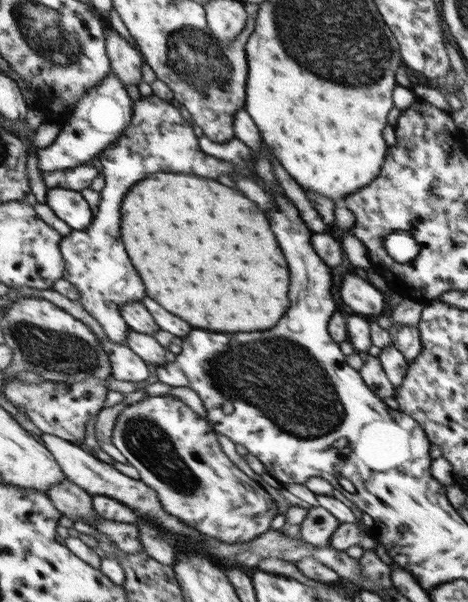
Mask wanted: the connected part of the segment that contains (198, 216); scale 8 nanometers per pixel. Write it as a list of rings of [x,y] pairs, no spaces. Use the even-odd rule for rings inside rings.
[[[161,173],[151,175],[145,179],[145,183],[133,187],[129,193],[129,199],[125,199],[125,243],[129,243],[129,253],[133,255],[133,263],[137,263],[137,269],[141,271],[141,277],[145,279],[145,285],[149,287],[149,295],[157,299],[161,305],[165,305],[171,313],[183,317],[191,325],[199,329],[211,329],[211,331],[261,331],[273,327],[287,311],[289,307],[289,267],[287,259],[277,243],[275,233],[271,231],[271,225],[267,217],[257,209],[257,205],[245,197],[241,191],[233,191],[231,187],[209,181],[197,175],[177,175],[177,173]]]

